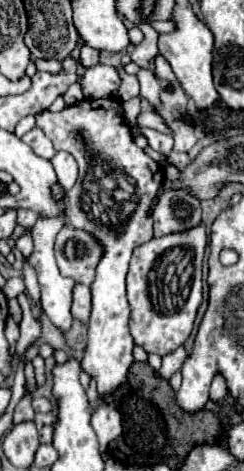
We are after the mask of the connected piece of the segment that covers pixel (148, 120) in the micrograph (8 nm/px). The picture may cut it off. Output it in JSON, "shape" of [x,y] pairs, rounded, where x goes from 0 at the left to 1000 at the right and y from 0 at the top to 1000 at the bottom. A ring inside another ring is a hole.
{"shape":[[[578,238],[570,242],[570,268],[627,272],[627,276],[652,276],[668,285],[709,285],[709,276],[676,263],[676,255],[660,255],[660,246],[643,246],[643,238]]]}

